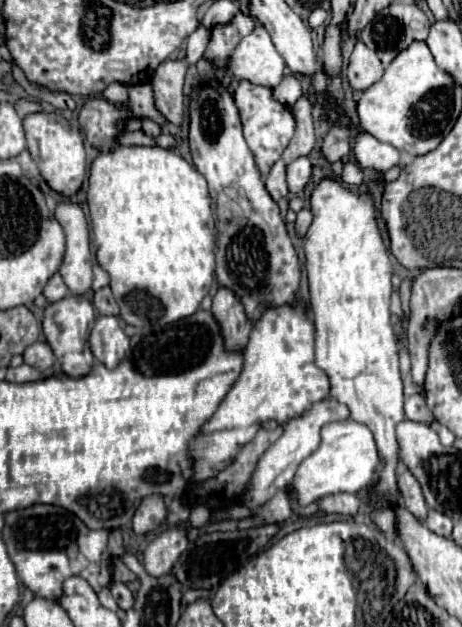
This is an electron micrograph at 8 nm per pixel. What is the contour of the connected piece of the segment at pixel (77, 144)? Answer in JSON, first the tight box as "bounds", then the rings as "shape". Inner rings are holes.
{"bounds":[23,112,87,196],"shape":[[[33,112],[27,114],[23,118],[23,128],[27,134],[27,148],[33,156],[33,160],[39,166],[41,176],[45,178],[45,182],[65,194],[65,196],[73,196],[85,178],[85,170],[87,170],[87,162],[85,162],[85,148],[83,148],[83,136],[77,128],[73,128],[67,118],[63,118],[57,112]]]}

